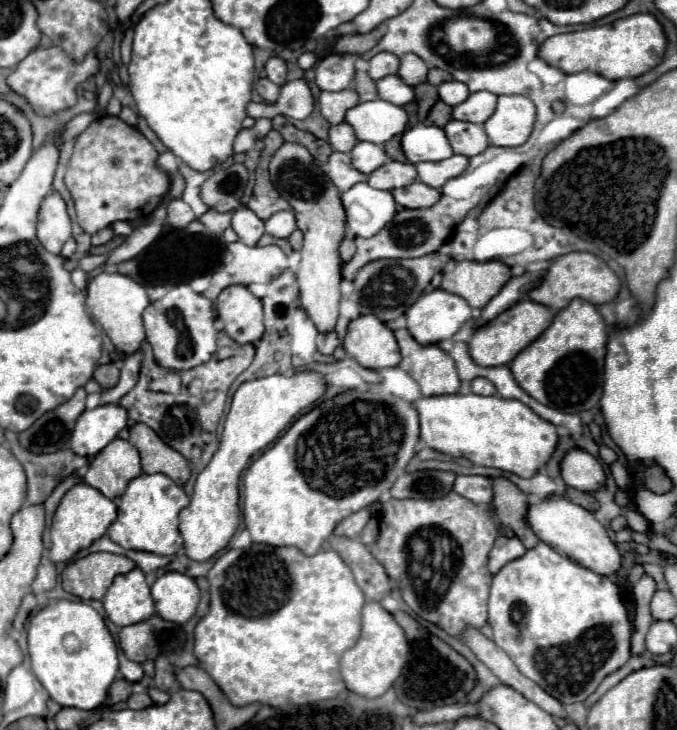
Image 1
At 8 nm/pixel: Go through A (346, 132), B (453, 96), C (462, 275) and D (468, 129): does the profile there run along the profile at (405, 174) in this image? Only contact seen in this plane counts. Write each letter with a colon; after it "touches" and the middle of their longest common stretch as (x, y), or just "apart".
A: apart
B: apart
C: apart
D: apart

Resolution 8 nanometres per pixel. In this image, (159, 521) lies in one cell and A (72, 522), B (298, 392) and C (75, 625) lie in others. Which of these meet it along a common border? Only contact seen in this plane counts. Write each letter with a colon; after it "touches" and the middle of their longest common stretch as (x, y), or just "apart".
A: touches (115, 518)
B: touches (179, 528)
C: apart

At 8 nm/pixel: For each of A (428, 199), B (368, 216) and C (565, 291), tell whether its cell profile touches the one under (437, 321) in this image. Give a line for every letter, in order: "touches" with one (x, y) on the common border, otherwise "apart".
A: apart
B: apart
C: apart

